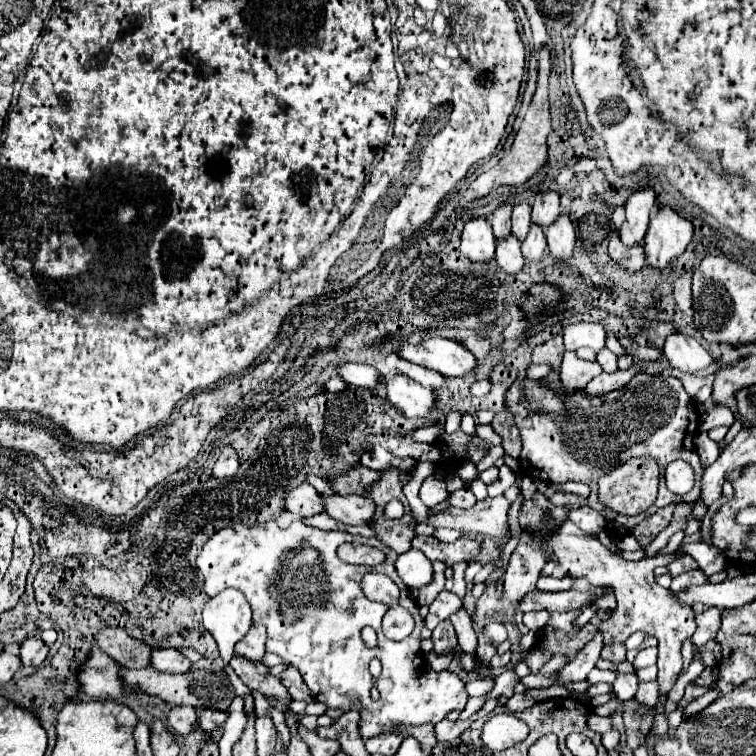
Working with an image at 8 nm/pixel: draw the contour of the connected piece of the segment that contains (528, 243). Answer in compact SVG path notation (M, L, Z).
M530 224L530 232L526 236L526 240L522 240L522 254L524 258L530 260L540 260L542 254L546 250L546 236L544 236L544 228L538 224Z

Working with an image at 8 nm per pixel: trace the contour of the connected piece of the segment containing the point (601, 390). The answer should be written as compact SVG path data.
M636 364L632 368L628 368L628 370L616 370L612 374L602 372L596 378L592 378L584 390L590 396L600 396L600 394L606 394L606 392L612 392L612 390L622 388L626 382L630 382L640 372L642 372L642 368L636 366Z

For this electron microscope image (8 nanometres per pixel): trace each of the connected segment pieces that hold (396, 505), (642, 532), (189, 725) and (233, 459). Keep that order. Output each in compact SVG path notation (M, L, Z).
M390 500L390 502L386 504L386 508L384 508L384 518L388 518L388 520L398 520L398 518L402 518L402 516L404 516L402 504L400 504L398 500Z
M672 504L670 506L664 506L664 508L658 508L656 514L644 518L638 526L634 526L632 536L642 544L642 548L648 546L670 524L672 514L674 514L674 506Z
M180 706L180 708L172 708L168 714L168 728L174 734L186 736L196 728L196 708L192 706Z
M224 446L212 474L218 478L226 478L226 476L232 476L236 470L238 470L238 454L232 446Z

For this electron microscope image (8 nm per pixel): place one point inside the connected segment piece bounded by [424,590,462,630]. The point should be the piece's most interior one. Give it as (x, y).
(446, 604)

